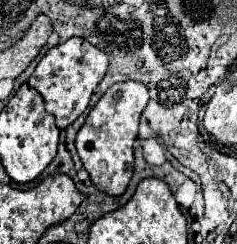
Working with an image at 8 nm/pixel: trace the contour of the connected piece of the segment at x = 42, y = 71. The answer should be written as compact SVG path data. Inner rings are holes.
M74 37L58 47L52 47L44 55L44 59L38 63L34 75L28 79L28 85L42 95L46 111L56 117L56 125L60 129L66 129L70 123L74 123L84 113L96 85L106 75L106 69L108 69L106 53L100 51L98 47L90 45L88 41Z

